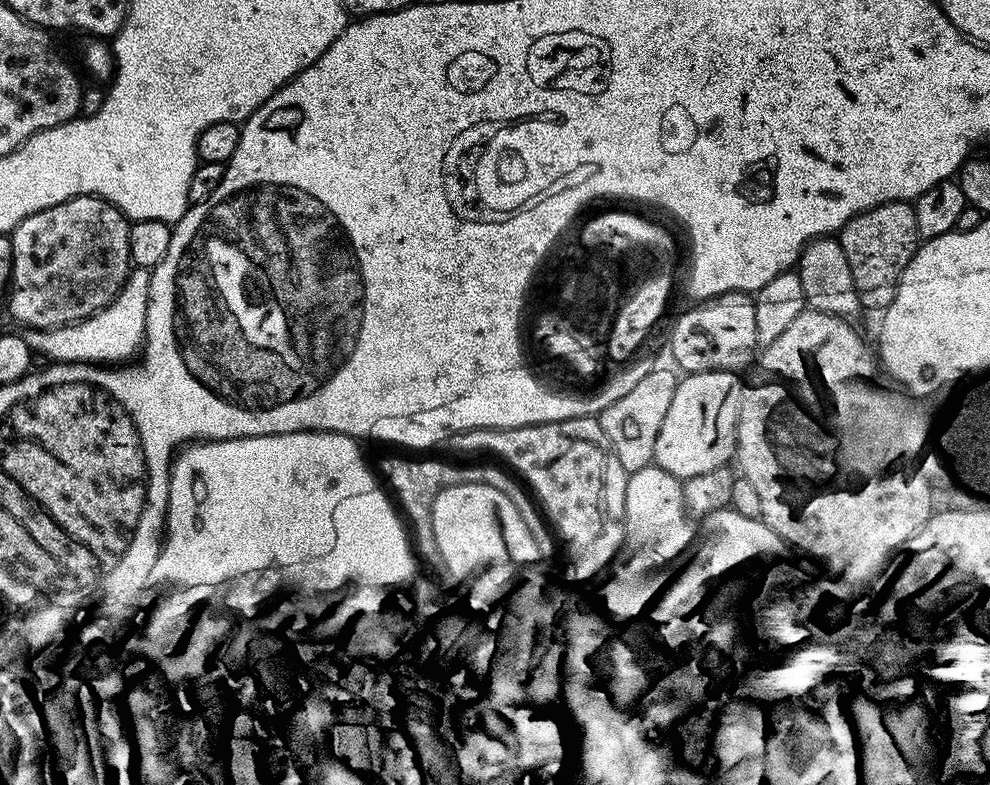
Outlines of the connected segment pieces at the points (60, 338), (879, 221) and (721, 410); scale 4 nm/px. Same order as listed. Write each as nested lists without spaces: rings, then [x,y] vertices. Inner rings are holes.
[[[132,274],[124,283],[124,291],[116,296],[114,302],[103,308],[97,315],[91,316],[89,320],[75,324],[65,324],[62,328],[51,330],[32,330],[27,333],[28,345],[37,353],[40,352],[52,362],[91,362],[98,365],[108,366],[113,362],[120,362],[123,356],[135,357],[142,348],[142,333],[146,326],[146,306],[148,305],[148,291],[150,290],[150,275]]]
[[[892,200],[889,204],[871,208],[869,212],[859,212],[840,229],[838,239],[850,262],[850,274],[854,274],[861,305],[865,309],[888,308],[890,302],[894,302],[904,267],[916,252],[920,240],[920,232],[916,229],[915,207],[903,200]]]
[[[693,372],[685,375],[677,383],[670,410],[662,422],[662,430],[658,430],[658,442],[654,442],[655,467],[666,470],[683,482],[698,474],[710,474],[710,470],[725,467],[735,457],[736,427],[745,390],[745,385],[740,384],[740,379],[741,377],[734,372]]]

